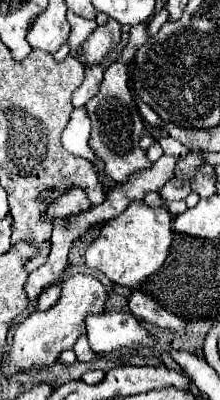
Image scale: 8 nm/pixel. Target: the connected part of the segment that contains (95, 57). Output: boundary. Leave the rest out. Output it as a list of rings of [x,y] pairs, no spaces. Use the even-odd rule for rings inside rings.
[[[109,19],[107,25],[103,27],[97,27],[79,47],[79,55],[85,59],[85,67],[101,63],[105,55],[119,43],[119,39],[121,39],[121,25],[115,19]]]

